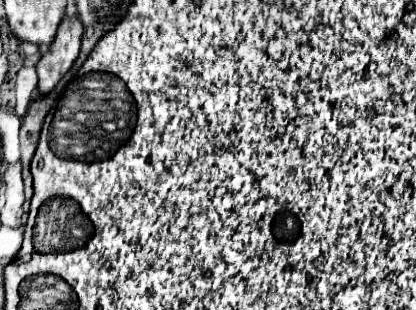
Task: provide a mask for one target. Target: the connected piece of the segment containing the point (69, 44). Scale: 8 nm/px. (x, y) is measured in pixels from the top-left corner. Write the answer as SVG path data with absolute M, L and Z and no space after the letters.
M66 17L60 23L56 39L52 41L50 49L42 55L42 59L36 65L38 89L42 93L52 91L54 85L64 77L64 73L76 61L78 51L80 51L82 33L84 33L84 27L78 17Z

